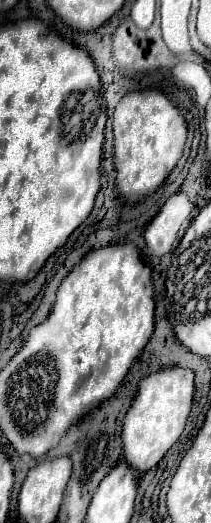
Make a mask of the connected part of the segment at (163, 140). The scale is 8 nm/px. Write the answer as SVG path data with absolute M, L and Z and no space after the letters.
M147 89L127 93L113 115L115 185L123 199L141 201L167 179L183 155L187 125L179 109L161 91Z

